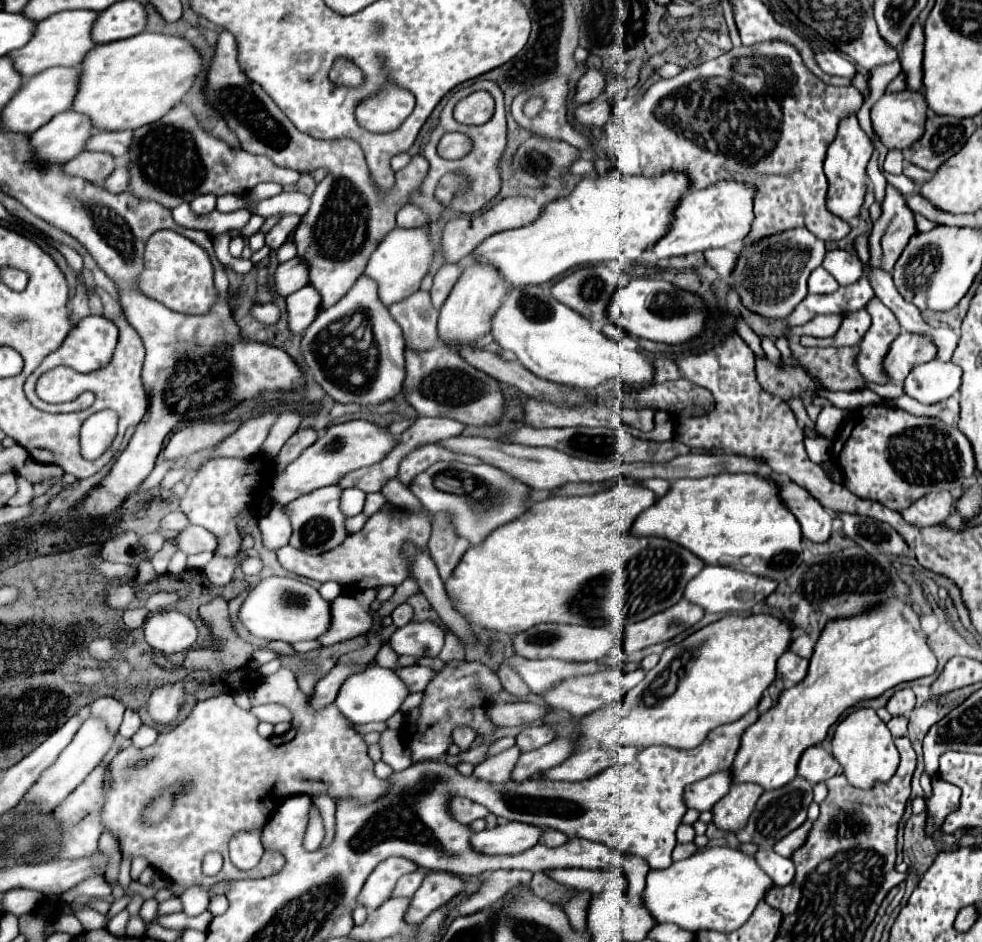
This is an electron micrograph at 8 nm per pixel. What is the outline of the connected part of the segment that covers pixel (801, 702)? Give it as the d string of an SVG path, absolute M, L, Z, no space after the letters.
M889 599L881 609L863 613L853 619L837 619L825 625L807 675L801 683L785 689L779 701L741 735L735 761L729 767L733 783L757 783L763 791L781 789L797 775L797 761L803 751L825 739L829 727L839 715L861 699L879 697L887 689L931 675L937 659L929 649L919 627L919 615L911 605Z

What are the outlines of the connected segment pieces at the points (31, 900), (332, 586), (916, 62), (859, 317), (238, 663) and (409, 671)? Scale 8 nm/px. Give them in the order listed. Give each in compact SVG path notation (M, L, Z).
M9 889L3 893L1 905L5 911L11 911L13 915L29 913L29 909L35 909L35 905L43 899L41 893L31 889Z
M326 582L321 585L319 588L320 595L329 601L332 601L336 597L338 597L343 592L343 587L341 587L338 583L335 582Z
M915 21L907 33L907 39L903 41L901 51L899 51L899 61L901 61L901 69L905 73L907 89L915 91L915 93L921 91L921 87L923 87L921 59L923 59L923 27L919 21Z
M861 309L854 313L849 313L843 317L843 327L827 339L815 339L815 337L801 337L801 343L811 341L813 347L843 347L843 345L857 345L861 341L861 337L865 335L865 331L871 325L871 317L866 309Z
M213 597L209 603L203 603L199 607L199 617L209 627L213 645L207 645L201 649L189 649L183 661L185 669L201 669L201 671L207 671L211 677L215 677L215 675L221 675L223 671L231 671L245 665L249 661L250 654L259 649L242 640L235 632L233 625L230 624L232 623L230 615L227 613L227 601L223 597Z
M411 665L411 667L401 667L401 669L393 669L397 673L397 677L401 677L401 681L407 685L407 689L411 693L419 693L425 689L425 685L431 681L433 671L429 667L421 667L421 665Z

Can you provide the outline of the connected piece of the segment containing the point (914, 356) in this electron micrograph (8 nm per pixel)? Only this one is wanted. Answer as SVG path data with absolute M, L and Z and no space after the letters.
M901 331L883 359L883 369L893 383L901 385L915 365L927 363L931 359L935 359L935 349L927 337L913 337L911 333Z

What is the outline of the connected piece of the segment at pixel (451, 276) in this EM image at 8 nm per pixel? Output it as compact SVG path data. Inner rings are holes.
M443 265L433 279L433 287L431 287L431 303L435 309L441 309L441 305L445 303L449 291L453 289L455 281L459 279L459 275L463 273L461 265Z

